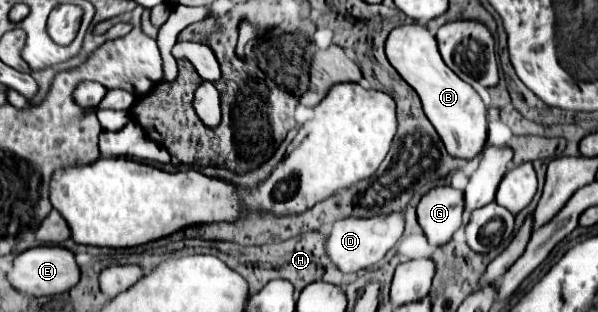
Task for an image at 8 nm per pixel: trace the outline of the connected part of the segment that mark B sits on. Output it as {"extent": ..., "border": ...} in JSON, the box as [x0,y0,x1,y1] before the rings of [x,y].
{"extent":[385,23,487,159],"border":[[[419,23],[399,25],[389,33],[385,41],[385,53],[397,73],[417,91],[423,103],[423,111],[443,139],[449,155],[461,159],[479,157],[487,141],[485,103],[469,83],[465,83],[445,65],[437,49],[435,35],[431,35],[429,29]]]}

